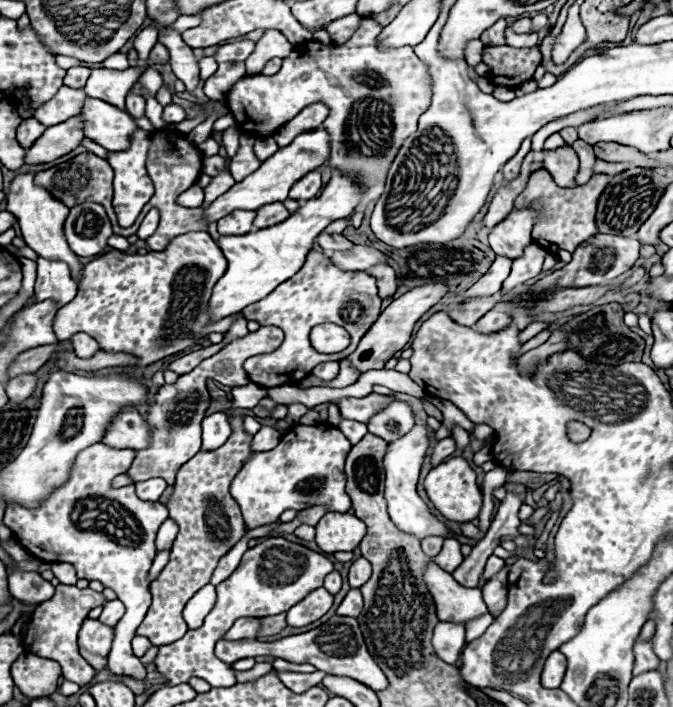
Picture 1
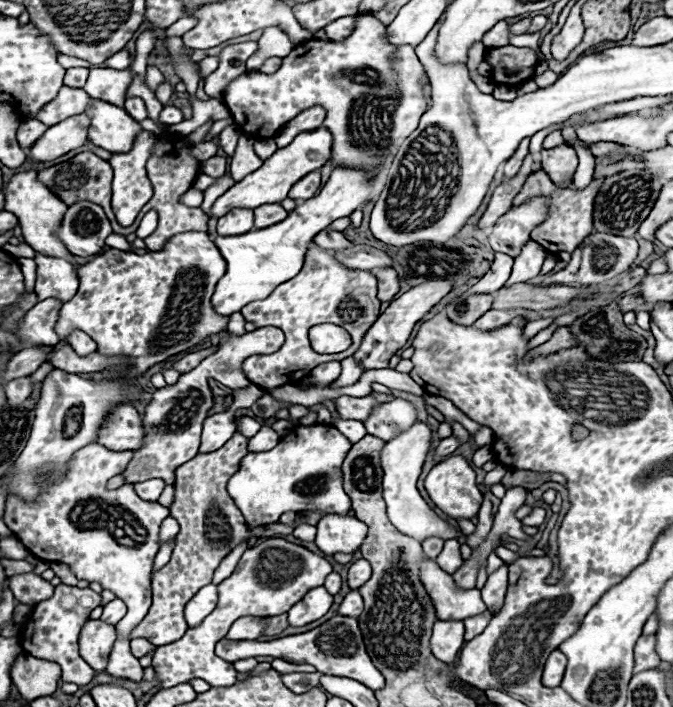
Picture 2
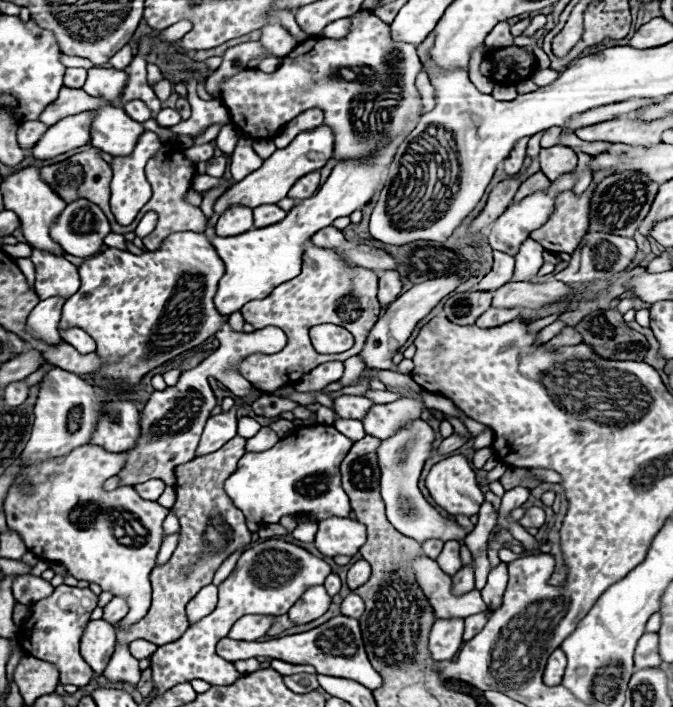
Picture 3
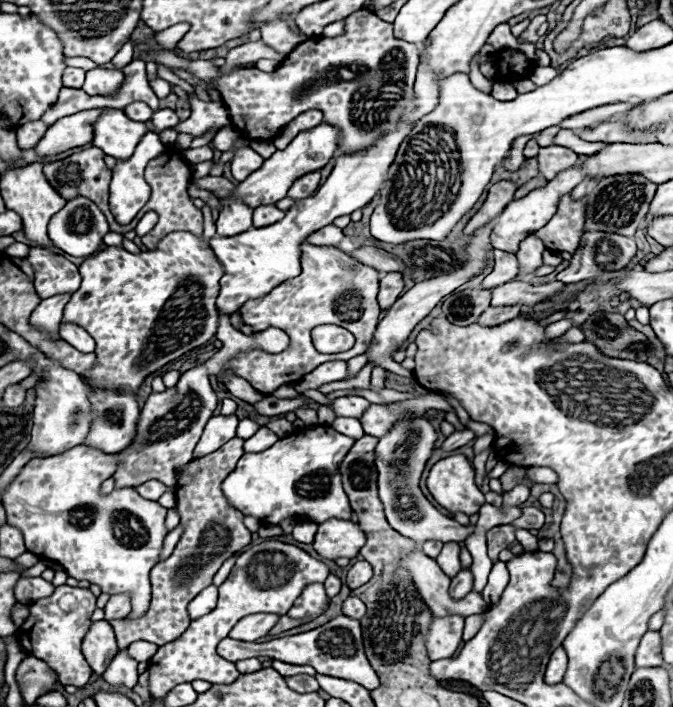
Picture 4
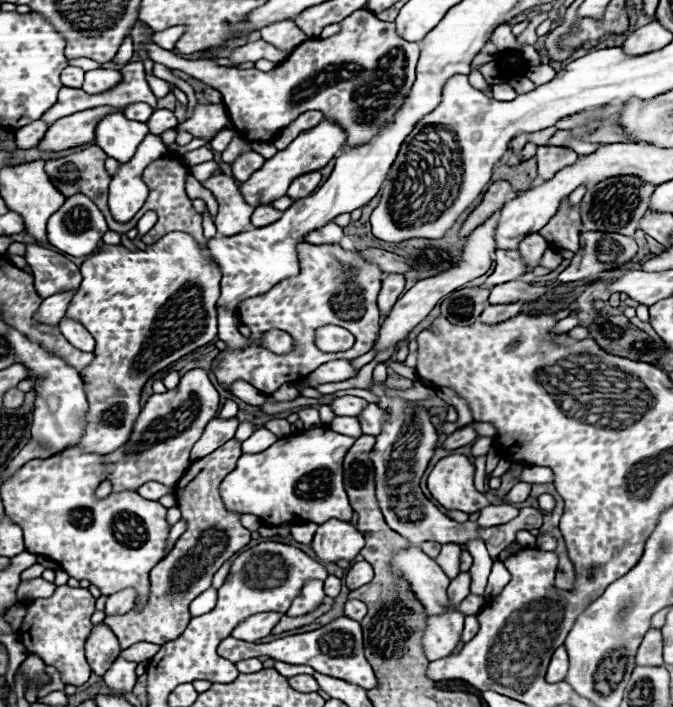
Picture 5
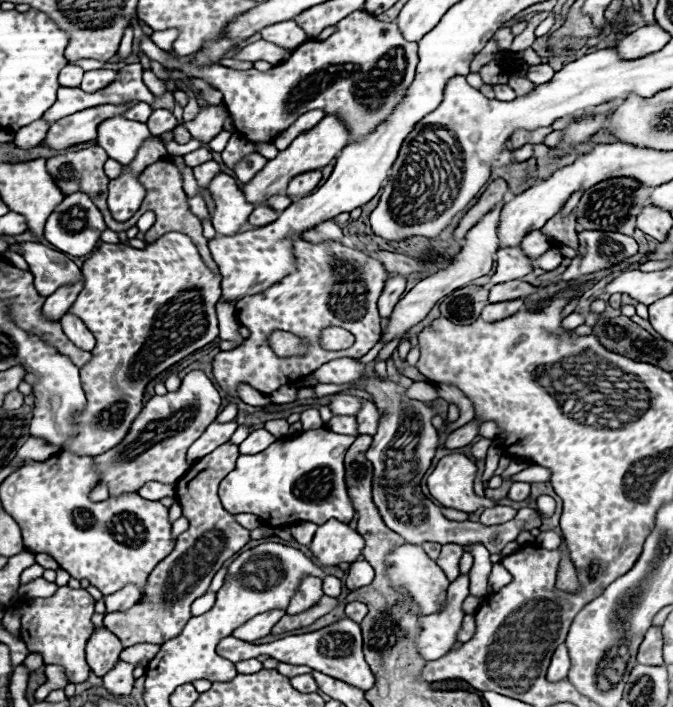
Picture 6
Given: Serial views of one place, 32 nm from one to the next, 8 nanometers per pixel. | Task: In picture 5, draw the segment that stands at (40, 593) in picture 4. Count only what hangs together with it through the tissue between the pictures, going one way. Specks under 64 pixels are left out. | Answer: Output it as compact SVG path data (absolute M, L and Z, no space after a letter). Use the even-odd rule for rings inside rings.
M34 578L28 582L20 582L16 594L20 602L30 602L34 598L48 598L50 594L54 594L54 590L56 590L56 584L46 582L44 578Z

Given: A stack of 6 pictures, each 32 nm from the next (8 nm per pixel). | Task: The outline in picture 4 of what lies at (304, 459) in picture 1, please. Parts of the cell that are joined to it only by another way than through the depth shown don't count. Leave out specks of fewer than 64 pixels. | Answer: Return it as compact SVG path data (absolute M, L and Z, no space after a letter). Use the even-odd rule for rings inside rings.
M316 426L304 428L288 438L278 440L264 452L258 454L244 454L238 460L236 470L222 482L224 498L228 498L234 510L240 510L246 516L254 516L264 524L280 524L286 518L308 518L312 522L326 522L326 518L350 518L352 508L348 504L348 496L342 488L340 464L342 458L348 454L354 438L338 434L330 426Z

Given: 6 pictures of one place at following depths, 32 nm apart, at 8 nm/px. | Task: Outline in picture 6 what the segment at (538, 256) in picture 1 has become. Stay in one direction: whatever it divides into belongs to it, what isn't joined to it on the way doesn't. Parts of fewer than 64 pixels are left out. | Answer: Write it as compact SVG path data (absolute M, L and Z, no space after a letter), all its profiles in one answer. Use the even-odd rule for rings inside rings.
M534 230L534 232L526 234L526 238L522 240L520 246L530 258L538 258L546 250L550 250L554 246L554 242L550 242L550 238L546 238L546 234L542 234L542 230Z

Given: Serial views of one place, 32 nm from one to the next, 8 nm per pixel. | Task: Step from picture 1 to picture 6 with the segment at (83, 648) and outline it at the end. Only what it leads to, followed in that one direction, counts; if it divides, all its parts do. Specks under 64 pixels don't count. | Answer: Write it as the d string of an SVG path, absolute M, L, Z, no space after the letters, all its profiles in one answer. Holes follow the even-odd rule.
M106 628L94 630L86 644L86 658L92 672L96 676L104 676L106 672L110 672L114 668L114 662L120 660L122 650L124 646L112 632L108 632Z

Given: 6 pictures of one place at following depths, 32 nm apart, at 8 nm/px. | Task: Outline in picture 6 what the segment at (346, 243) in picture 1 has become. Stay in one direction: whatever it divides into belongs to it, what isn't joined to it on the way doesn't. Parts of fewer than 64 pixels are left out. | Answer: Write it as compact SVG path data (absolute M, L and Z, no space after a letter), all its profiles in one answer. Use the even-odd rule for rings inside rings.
M330 220L330 222L322 222L318 226L314 226L314 230L306 230L306 234L302 234L304 240L308 242L322 242L322 240L342 240L342 230Z

